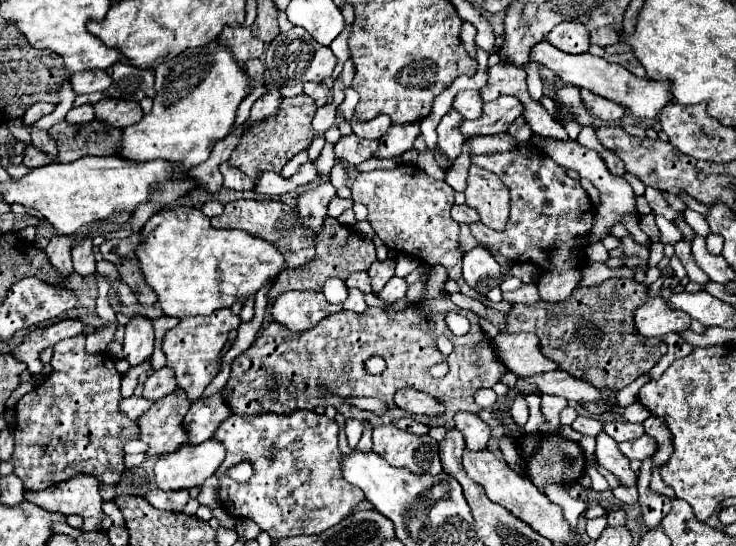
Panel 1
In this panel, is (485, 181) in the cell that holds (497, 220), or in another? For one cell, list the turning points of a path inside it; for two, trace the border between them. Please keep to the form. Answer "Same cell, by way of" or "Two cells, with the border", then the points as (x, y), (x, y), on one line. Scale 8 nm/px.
Same cell, by way of (494, 203), (486, 193)

